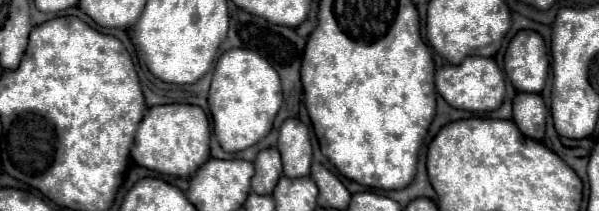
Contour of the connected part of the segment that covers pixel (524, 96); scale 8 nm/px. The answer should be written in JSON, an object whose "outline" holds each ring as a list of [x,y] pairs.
{"outline":[[[517,93],[513,101],[513,121],[525,137],[541,141],[545,133],[545,117],[547,109],[537,93]]]}

